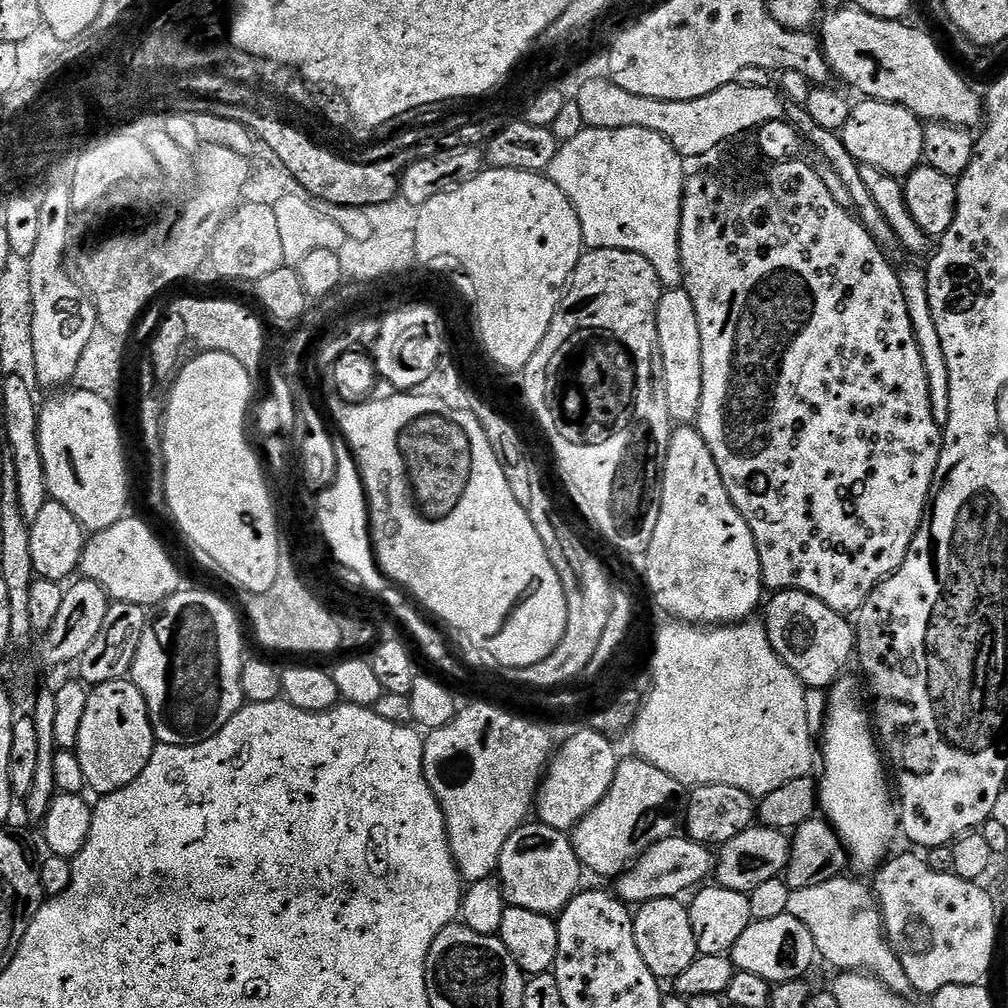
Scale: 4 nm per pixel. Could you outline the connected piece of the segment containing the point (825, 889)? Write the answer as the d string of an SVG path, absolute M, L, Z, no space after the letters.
M841 874L835 876L830 882L818 882L818 886L793 888L787 915L798 918L798 922L802 922L806 930L810 930L810 938L814 938L816 955L821 961L832 960L833 966L840 972L863 970L867 975L881 980L891 992L899 996L911 997L914 992L912 983L910 978L906 978L906 970L896 954L896 949L888 943L888 933L884 931L884 918L880 915L877 901L872 898L863 900L863 886L847 880L846 877L847 875Z

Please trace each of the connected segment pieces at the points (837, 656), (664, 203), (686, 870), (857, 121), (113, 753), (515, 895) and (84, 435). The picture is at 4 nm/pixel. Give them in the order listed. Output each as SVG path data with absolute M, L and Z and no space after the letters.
M798 590L772 592L767 597L763 612L762 623L768 630L770 646L774 646L778 658L794 670L805 688L831 689L847 673L844 671L851 660L853 663L856 652L856 630L847 615L830 610L826 602Z
M630 126L626 129L596 129L581 127L567 141L550 162L547 177L570 198L582 226L585 249L613 248L642 254L656 267L656 273L665 289L678 288L684 283L682 250L680 249L680 219L686 183L686 160L676 152L667 138L654 130Z
M686 834L666 838L652 846L646 854L639 856L635 864L621 876L615 877L615 895L629 906L639 906L645 904L647 900L671 900L683 897L683 892L691 893L693 889L707 881L704 880L707 876L709 879L713 875L714 852L712 851L709 845L699 844Z
M867 98L859 102L853 103L850 122L839 132L846 150L861 166L874 166L874 170L882 170L888 176L907 178L914 169L921 167L924 159L924 124L920 117L901 104Z
M131 679L102 682L89 691L74 749L78 762L82 762L84 783L89 789L108 796L130 786L146 770L157 743L146 698L142 698L142 690Z
M529 822L514 830L506 846L502 846L498 879L504 888L504 899L511 907L552 916L563 912L581 891L580 872L582 865L569 833L539 822Z
M64 390L40 408L40 449L46 466L46 486L51 499L62 502L89 533L95 534L125 519L128 508L128 464L124 461L124 440L116 421L114 404L85 390Z

